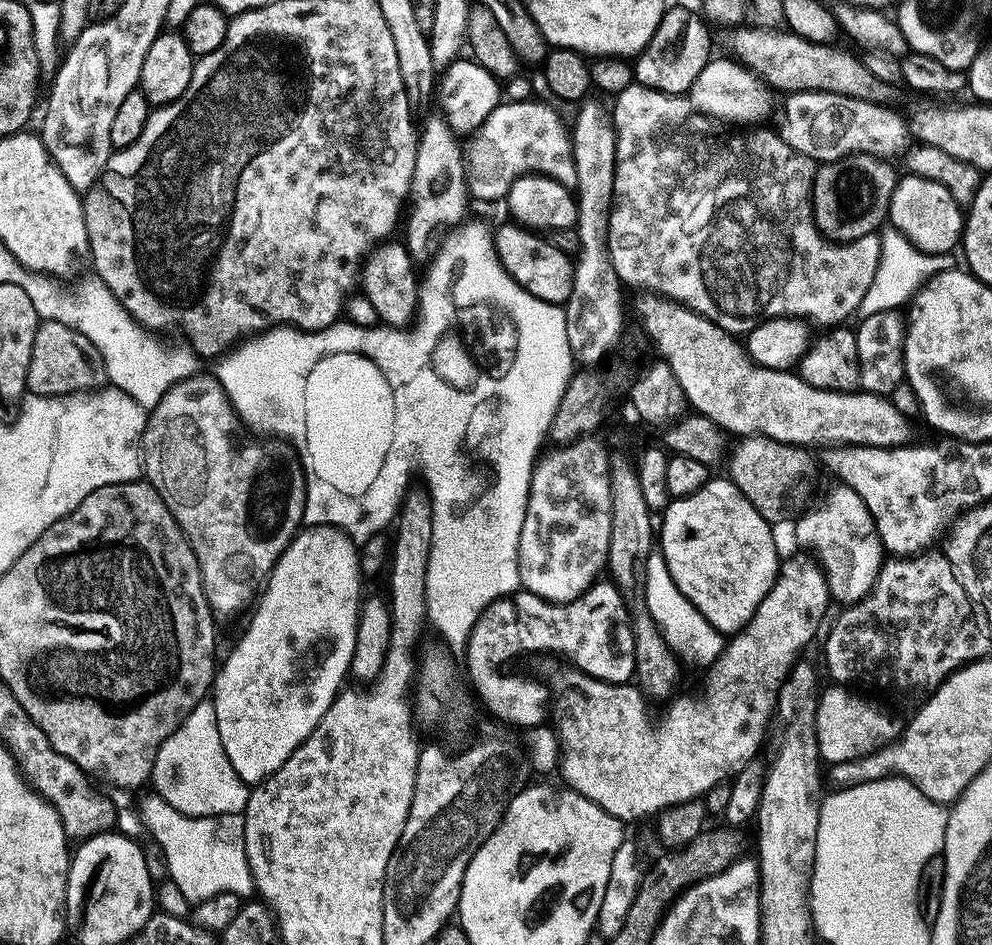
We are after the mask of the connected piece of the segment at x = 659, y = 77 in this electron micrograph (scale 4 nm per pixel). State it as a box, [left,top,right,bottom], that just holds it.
[635,7,714,96]

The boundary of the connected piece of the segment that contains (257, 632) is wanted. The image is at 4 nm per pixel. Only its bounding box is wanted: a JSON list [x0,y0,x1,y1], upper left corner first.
[210,526,362,786]

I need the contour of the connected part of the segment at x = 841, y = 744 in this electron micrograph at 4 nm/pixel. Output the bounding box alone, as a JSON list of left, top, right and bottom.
[814,686,902,765]

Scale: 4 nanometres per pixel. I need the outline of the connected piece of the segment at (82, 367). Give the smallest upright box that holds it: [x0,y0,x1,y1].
[27,320,105,396]

